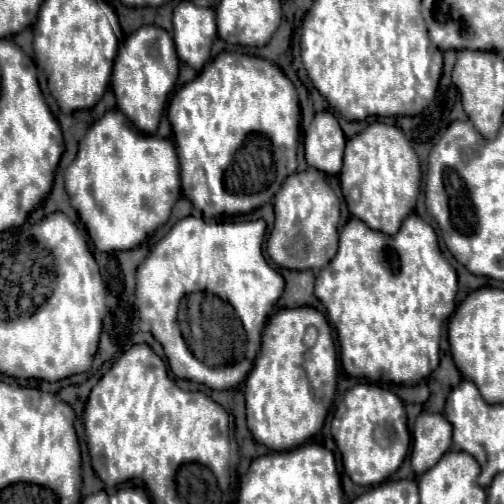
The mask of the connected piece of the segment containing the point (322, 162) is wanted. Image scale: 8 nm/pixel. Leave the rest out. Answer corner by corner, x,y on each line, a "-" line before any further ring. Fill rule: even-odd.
318,112
304,138
308,166
328,176
336,176
342,170
344,144
346,138
336,116
330,112

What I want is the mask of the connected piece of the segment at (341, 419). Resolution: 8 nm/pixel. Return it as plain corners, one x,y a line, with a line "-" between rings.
356,384
350,388
334,412
331,431
344,462
346,474
360,486
384,482
394,474
410,448
410,430
402,400
378,384

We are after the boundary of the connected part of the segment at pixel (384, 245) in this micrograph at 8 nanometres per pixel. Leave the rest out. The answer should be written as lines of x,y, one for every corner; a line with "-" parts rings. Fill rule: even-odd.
410,214
400,232
396,232
394,236
388,236
388,234
382,234
382,232
376,232
376,230
370,230
362,220
358,218
350,218
346,222
346,226
342,228
340,232
340,248
336,252
336,256
330,260
330,264
326,268
320,270
318,278
316,278
316,288
314,288
314,294
316,298
324,304
326,308
326,314
328,314
328,320
334,324
336,328
337,339
340,344
339,350
339,361
354,378
368,378
374,383
382,382
382,384
390,383
392,384
418,384
420,380
428,378
428,374
432,370
438,368
438,344
440,344
440,332
442,332
442,324
447,322
452,316
456,309
456,294
458,290
457,286
457,274
454,272
454,268
448,264
448,260
442,256
440,248
438,248
438,240
436,240
436,234
434,234
434,228
424,222
418,214

